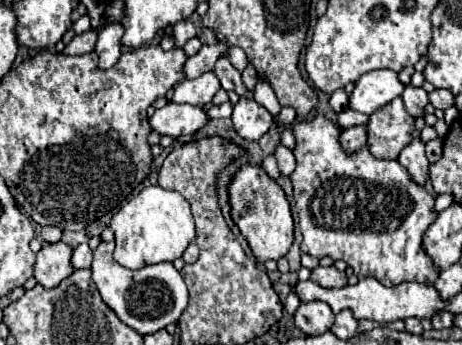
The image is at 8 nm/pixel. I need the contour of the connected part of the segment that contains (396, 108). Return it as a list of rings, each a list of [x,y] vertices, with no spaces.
[[[395,98],[369,116],[367,148],[375,158],[397,160],[397,154],[417,136],[415,118],[405,110],[403,100]]]

